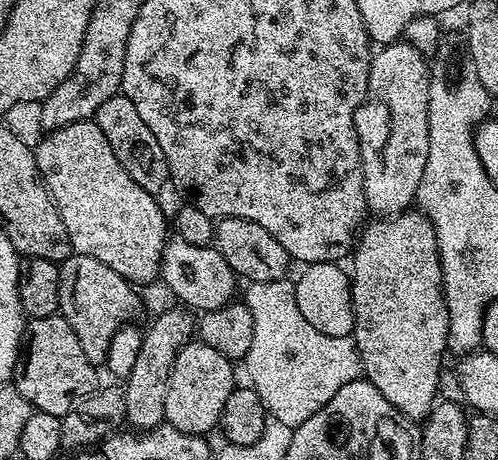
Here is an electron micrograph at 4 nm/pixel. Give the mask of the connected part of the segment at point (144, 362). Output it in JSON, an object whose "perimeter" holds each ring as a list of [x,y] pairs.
{"perimeter":[[[173,306],[162,312],[142,333],[140,354],[132,366],[132,374],[124,381],[125,423],[131,429],[147,432],[166,419],[164,414],[164,398],[168,394],[168,378],[172,374],[172,362],[176,362],[176,354],[191,343],[196,332],[196,316],[193,311],[182,306]]]}

